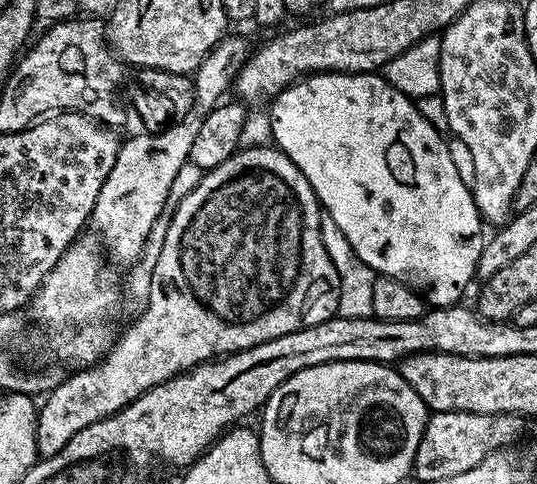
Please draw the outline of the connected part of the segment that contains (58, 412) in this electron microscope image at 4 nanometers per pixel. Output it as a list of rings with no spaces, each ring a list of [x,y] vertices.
[[[273,145],[248,147],[239,149],[238,153],[233,154],[224,164],[216,168],[205,171],[202,179],[192,192],[188,192],[178,206],[173,207],[171,223],[168,224],[167,236],[164,239],[164,246],[160,251],[160,258],[156,263],[156,268],[152,272],[152,282],[150,295],[147,298],[145,310],[133,319],[134,322],[126,331],[121,331],[114,345],[106,353],[106,357],[101,362],[85,368],[78,368],[73,371],[71,378],[66,378],[58,387],[45,395],[46,403],[41,403],[38,410],[38,427],[36,428],[36,448],[42,458],[51,458],[76,436],[84,428],[96,424],[105,418],[111,418],[113,414],[118,414],[128,404],[135,402],[140,395],[164,384],[168,379],[175,378],[178,374],[194,369],[199,365],[200,359],[210,360],[215,356],[225,356],[233,354],[235,350],[251,350],[254,346],[264,344],[268,340],[276,340],[280,336],[288,336],[288,332],[296,332],[305,326],[315,326],[324,320],[335,317],[338,313],[338,301],[340,300],[340,276],[336,276],[336,264],[328,257],[328,248],[324,248],[324,240],[320,236],[320,224],[324,217],[324,211],[314,195],[312,184],[292,164],[288,155]]]

